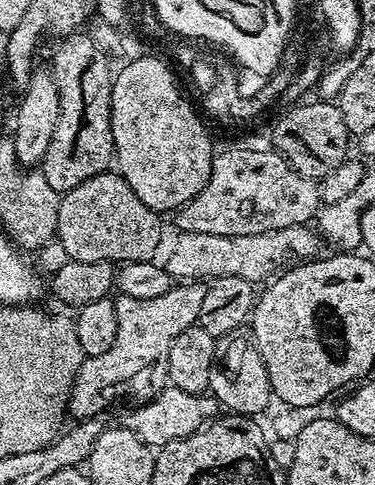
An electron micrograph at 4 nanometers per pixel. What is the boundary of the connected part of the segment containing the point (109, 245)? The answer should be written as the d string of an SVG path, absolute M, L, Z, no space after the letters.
M97 174L84 180L84 184L76 184L76 188L62 195L56 242L57 245L62 245L65 257L71 262L148 262L155 257L154 253L162 242L162 222L158 218L161 218L159 211L148 208L148 204L144 204L144 200L140 200L140 196L132 192L121 174Z

